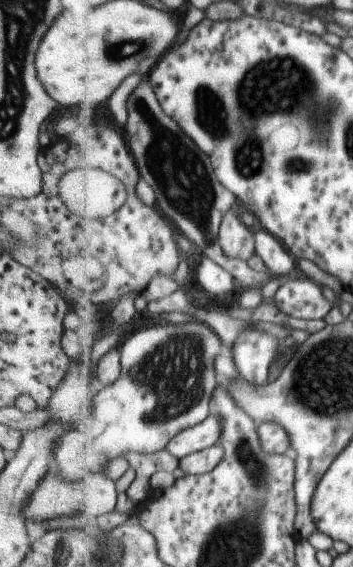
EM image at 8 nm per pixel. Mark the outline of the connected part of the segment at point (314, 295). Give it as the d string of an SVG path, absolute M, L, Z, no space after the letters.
M295 279L284 283L276 292L273 302L296 319L326 319L335 305L324 295L321 284L310 279Z

